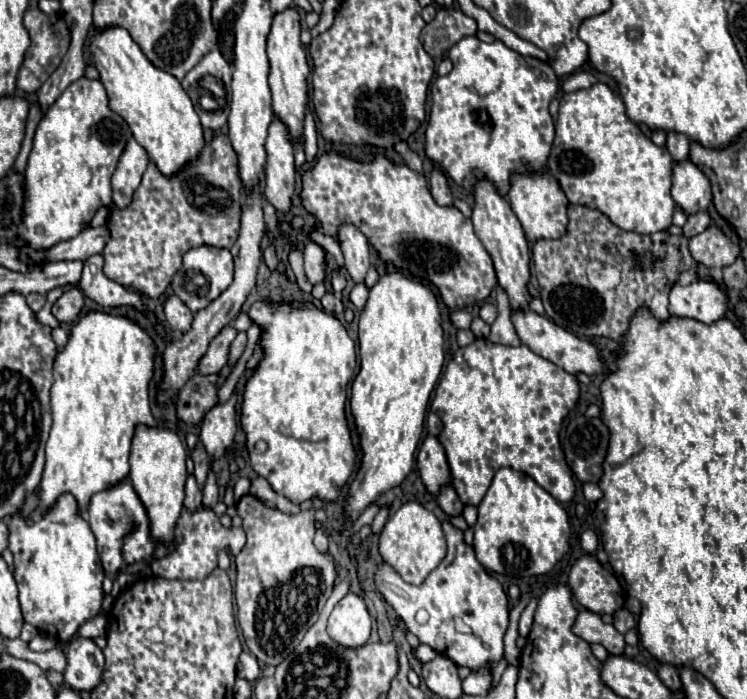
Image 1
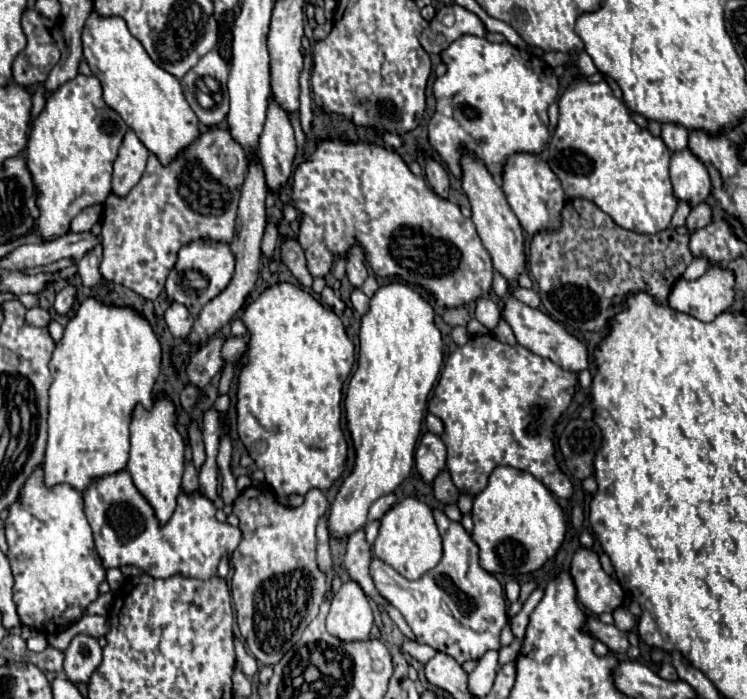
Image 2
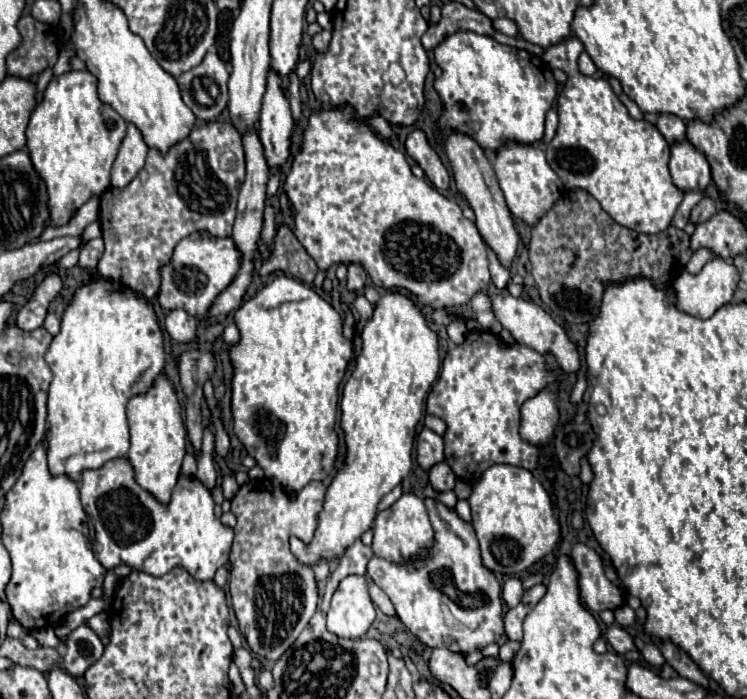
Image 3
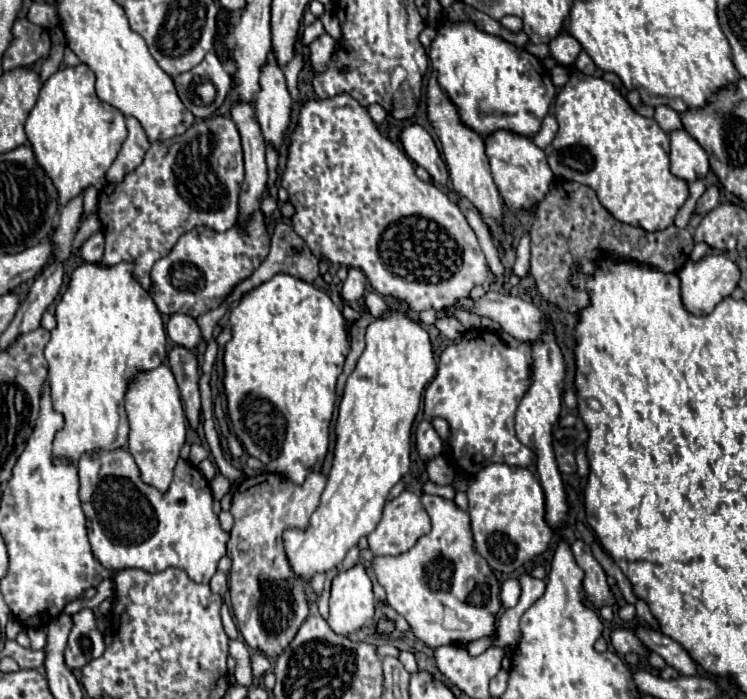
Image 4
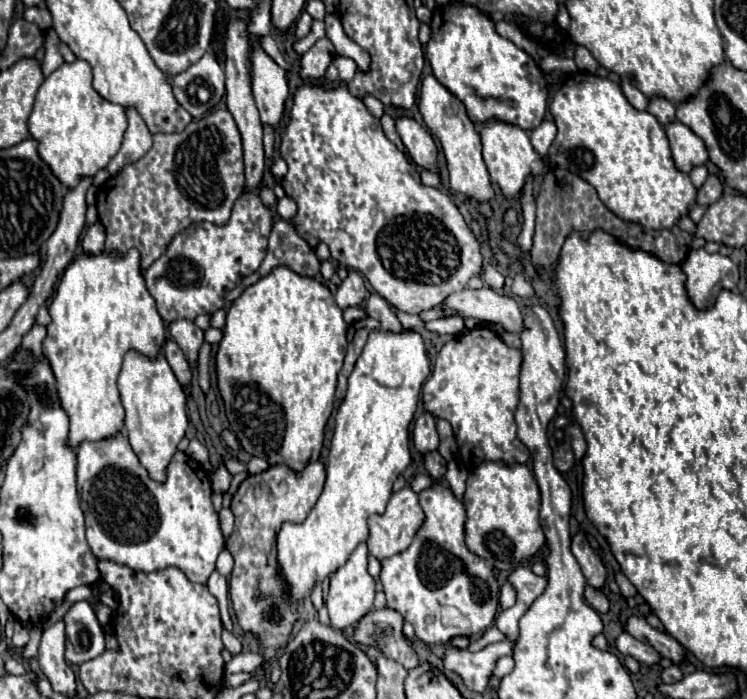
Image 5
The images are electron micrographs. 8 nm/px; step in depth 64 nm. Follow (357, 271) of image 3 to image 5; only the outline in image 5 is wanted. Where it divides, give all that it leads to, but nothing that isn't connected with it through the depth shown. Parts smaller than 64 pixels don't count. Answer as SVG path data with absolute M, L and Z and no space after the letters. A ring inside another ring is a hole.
M356 270L348 272L348 278L340 284L334 300L336 304L344 310L348 306L358 306L362 304L366 298L366 282L364 282L364 276Z

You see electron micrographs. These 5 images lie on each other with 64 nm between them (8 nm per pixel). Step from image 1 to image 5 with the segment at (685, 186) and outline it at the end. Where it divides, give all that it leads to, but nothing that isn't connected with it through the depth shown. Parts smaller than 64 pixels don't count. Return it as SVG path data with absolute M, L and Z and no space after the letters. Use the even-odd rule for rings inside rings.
M668 124L666 128L670 150L674 164L680 172L692 172L696 166L704 166L708 162L708 152L704 142L684 124Z

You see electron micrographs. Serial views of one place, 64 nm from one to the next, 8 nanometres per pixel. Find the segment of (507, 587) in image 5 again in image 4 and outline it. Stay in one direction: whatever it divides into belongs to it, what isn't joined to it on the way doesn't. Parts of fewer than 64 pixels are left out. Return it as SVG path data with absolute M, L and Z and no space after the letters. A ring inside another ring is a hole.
M510 578L502 584L502 604L504 608L512 608L518 604L520 598L520 582L516 578Z

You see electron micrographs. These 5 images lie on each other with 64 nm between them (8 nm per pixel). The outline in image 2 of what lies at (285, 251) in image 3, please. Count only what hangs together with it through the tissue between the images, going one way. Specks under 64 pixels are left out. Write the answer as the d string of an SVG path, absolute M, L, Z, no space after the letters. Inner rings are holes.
M286 240L282 246L282 262L288 266L288 270L298 278L302 288L312 288L312 276L306 270L306 258L298 242Z

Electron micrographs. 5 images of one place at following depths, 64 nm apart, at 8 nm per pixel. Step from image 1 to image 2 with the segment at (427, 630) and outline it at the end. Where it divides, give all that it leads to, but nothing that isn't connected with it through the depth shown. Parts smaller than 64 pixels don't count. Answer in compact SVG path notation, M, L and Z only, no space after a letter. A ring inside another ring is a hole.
M440 510L434 512L434 518L444 540L444 554L436 568L412 582L396 574L390 564L374 558L370 564L370 576L376 590L400 610L418 644L428 644L438 652L446 652L458 664L480 660L488 650L500 650L500 632L508 622L504 590L490 572L480 568L478 548L466 534L464 526L448 520Z

